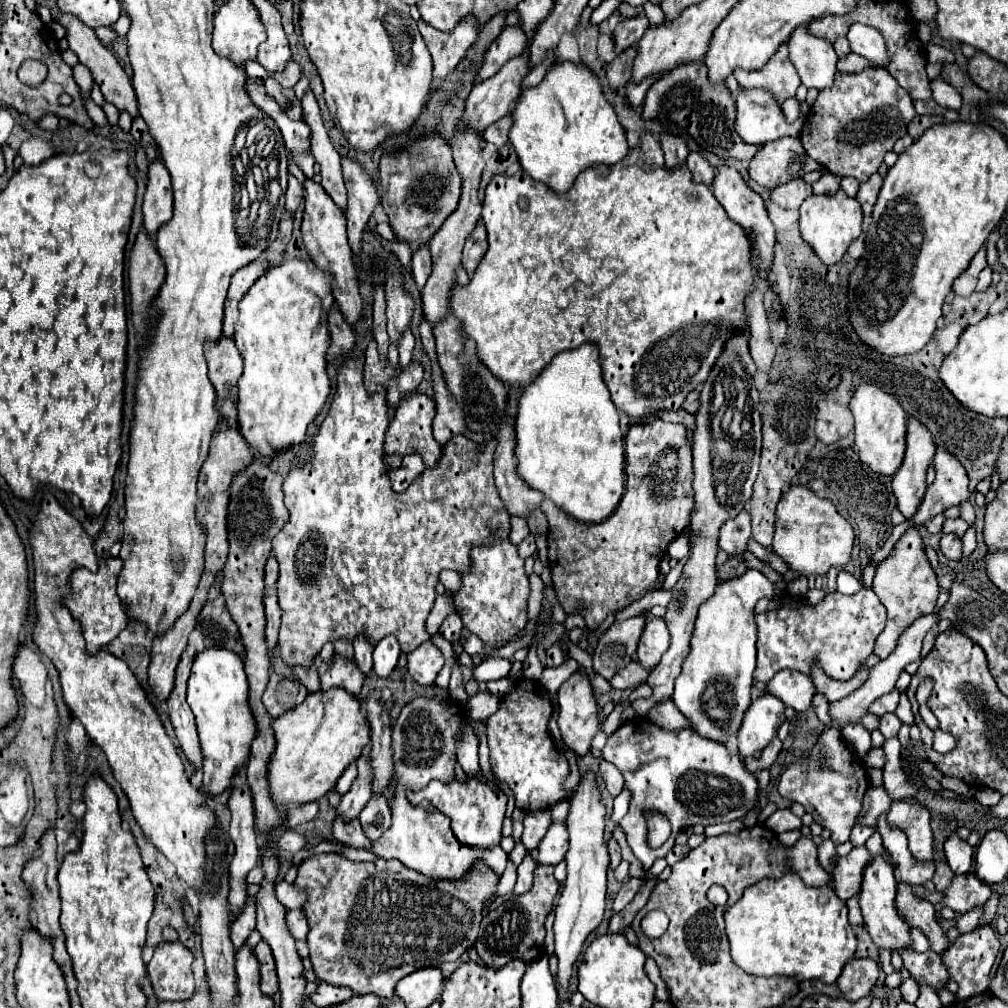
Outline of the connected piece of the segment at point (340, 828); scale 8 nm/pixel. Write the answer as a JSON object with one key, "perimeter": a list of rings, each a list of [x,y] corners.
{"perimeter":[[[335,818],[333,820],[333,838],[347,846],[353,846],[353,848],[369,848],[369,842],[367,842],[357,818],[355,818],[355,822],[339,822]]]}

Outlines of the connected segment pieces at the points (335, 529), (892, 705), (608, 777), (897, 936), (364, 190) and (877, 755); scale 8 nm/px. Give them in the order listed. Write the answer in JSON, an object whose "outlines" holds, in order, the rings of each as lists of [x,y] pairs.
{"outlines":[[[[349,360],[345,362],[339,372],[337,372],[337,392],[333,396],[331,408],[327,418],[323,420],[323,424],[319,426],[319,432],[313,436],[311,444],[305,444],[301,450],[299,460],[295,460],[289,468],[289,474],[283,482],[283,494],[285,494],[285,506],[289,508],[289,522],[283,526],[283,530],[273,538],[273,550],[275,550],[275,558],[279,562],[279,582],[277,582],[277,596],[279,596],[279,606],[283,610],[283,618],[281,618],[281,628],[279,628],[279,654],[281,660],[291,666],[313,666],[313,662],[317,662],[319,652],[323,648],[325,642],[337,642],[337,640],[347,640],[353,642],[359,634],[365,636],[365,640],[369,644],[377,644],[381,638],[393,634],[403,652],[411,652],[415,650],[419,644],[431,640],[431,634],[425,628],[425,620],[433,608],[433,602],[437,598],[437,584],[439,584],[439,574],[445,568],[457,570],[461,574],[465,574],[467,570],[471,570],[471,548],[475,546],[487,546],[491,542],[497,540],[509,540],[511,534],[511,520],[507,510],[503,508],[503,502],[495,490],[495,482],[493,482],[493,454],[497,448],[495,440],[485,442],[485,448],[481,448],[481,444],[469,440],[463,434],[453,436],[447,444],[441,446],[443,454],[439,458],[439,462],[433,468],[425,468],[419,478],[413,480],[413,484],[405,490],[405,492],[395,492],[391,488],[389,482],[389,474],[387,474],[387,466],[383,462],[383,438],[389,426],[389,418],[391,412],[387,410],[387,402],[385,402],[385,392],[379,390],[377,394],[369,396],[363,384],[363,362],[361,360]]],[[[895,689],[893,692],[889,692],[887,696],[877,698],[877,700],[871,704],[869,712],[875,714],[875,716],[883,716],[883,714],[887,714],[887,712],[895,712],[895,708],[897,708],[897,704],[899,704],[899,699],[900,692]]],[[[593,748],[591,754],[593,754],[595,758],[599,758],[599,772],[601,772],[601,776],[603,776],[603,780],[605,780],[605,784],[607,784],[609,794],[619,794],[619,792],[623,790],[623,776],[621,776],[621,772],[619,772],[613,764],[605,762],[605,760],[601,758],[601,752],[599,752],[599,750]]],[[[885,852],[883,856],[873,856],[873,860],[863,870],[859,906],[861,906],[861,912],[865,918],[865,926],[873,938],[875,946],[889,948],[891,952],[909,946],[909,926],[897,914],[895,890],[897,890],[897,882],[893,878],[893,868],[889,864],[889,852]]],[[[343,158],[343,176],[349,194],[345,208],[349,246],[353,254],[359,256],[363,248],[363,232],[367,228],[375,204],[379,202],[379,194],[373,184],[373,178],[369,178],[357,162]]],[[[871,748],[865,756],[863,756],[863,762],[869,770],[873,768],[883,768],[885,764],[885,754],[883,754],[883,748]]]]}

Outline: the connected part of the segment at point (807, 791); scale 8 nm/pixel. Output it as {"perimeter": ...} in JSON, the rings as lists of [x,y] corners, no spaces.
{"perimeter":[[[829,728],[819,736],[807,756],[799,756],[793,764],[785,768],[779,780],[779,794],[787,800],[803,804],[805,810],[813,814],[817,824],[831,830],[831,840],[835,844],[841,844],[849,840],[867,786],[869,780],[861,758],[847,748],[837,728]]]}

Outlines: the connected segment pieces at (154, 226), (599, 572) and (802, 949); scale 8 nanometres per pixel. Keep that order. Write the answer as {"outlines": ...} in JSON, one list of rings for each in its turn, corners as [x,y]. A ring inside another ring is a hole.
{"outlines":[[[[153,160],[149,164],[149,184],[143,202],[143,224],[151,236],[167,222],[173,214],[173,194],[171,178],[163,160]]],[[[649,418],[647,422],[631,424],[625,436],[625,494],[617,510],[601,524],[583,524],[563,514],[551,500],[543,500],[541,510],[549,520],[549,568],[553,576],[555,594],[567,614],[581,614],[587,626],[599,626],[609,614],[629,608],[651,592],[659,580],[659,564],[667,552],[667,546],[687,528],[689,514],[693,510],[691,490],[693,466],[691,444],[687,428],[683,424],[663,422],[661,418]]],[[[793,872],[783,874],[779,880],[763,878],[757,884],[747,886],[743,896],[725,912],[725,932],[731,944],[733,962],[753,976],[787,976],[797,982],[819,978],[825,984],[833,984],[843,972],[845,962],[849,962],[857,950],[857,940],[847,920],[845,902],[835,896],[831,886],[809,888]],[[821,896],[827,898],[825,904],[821,904]]]]}

